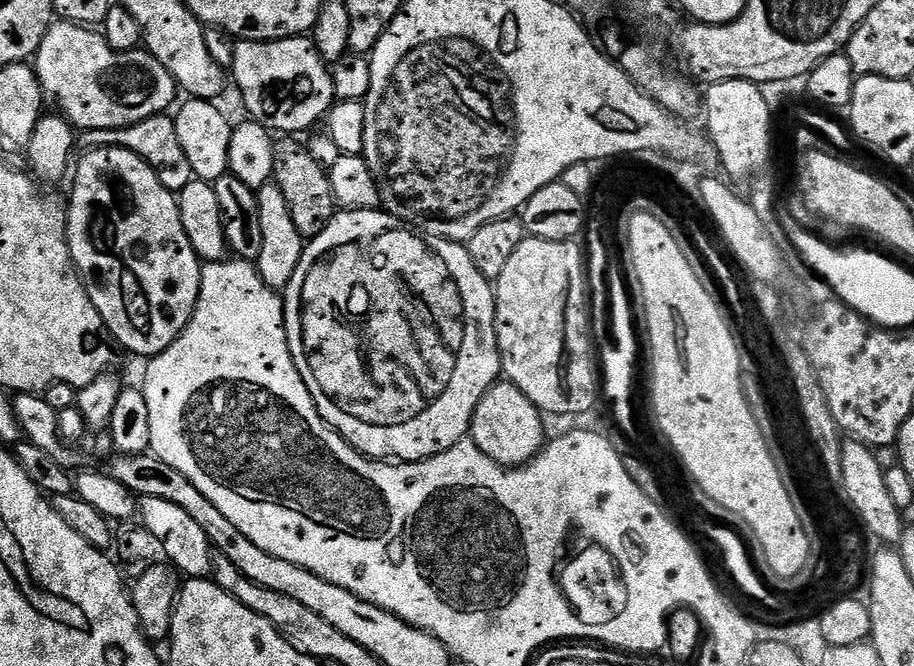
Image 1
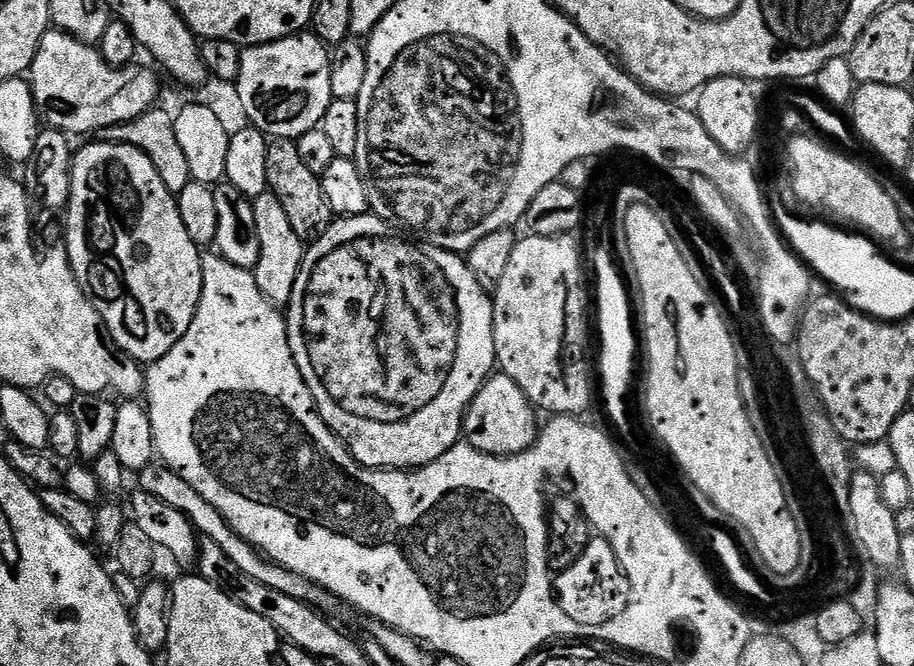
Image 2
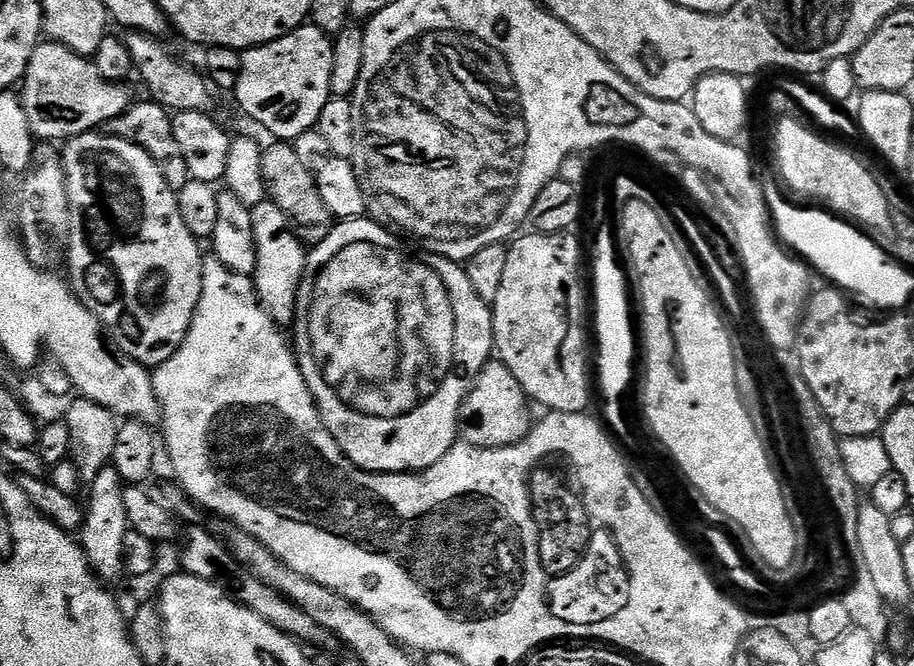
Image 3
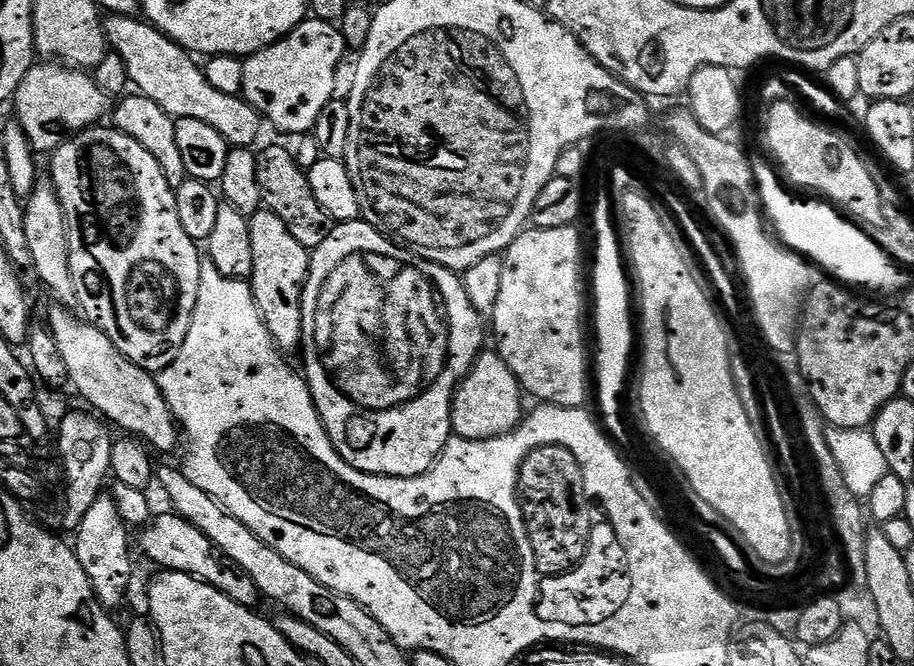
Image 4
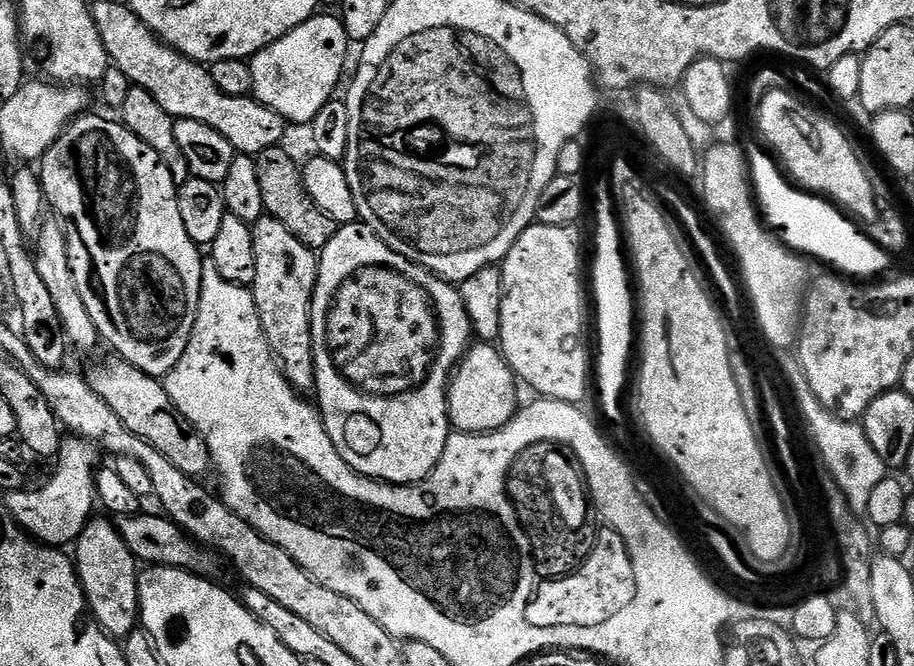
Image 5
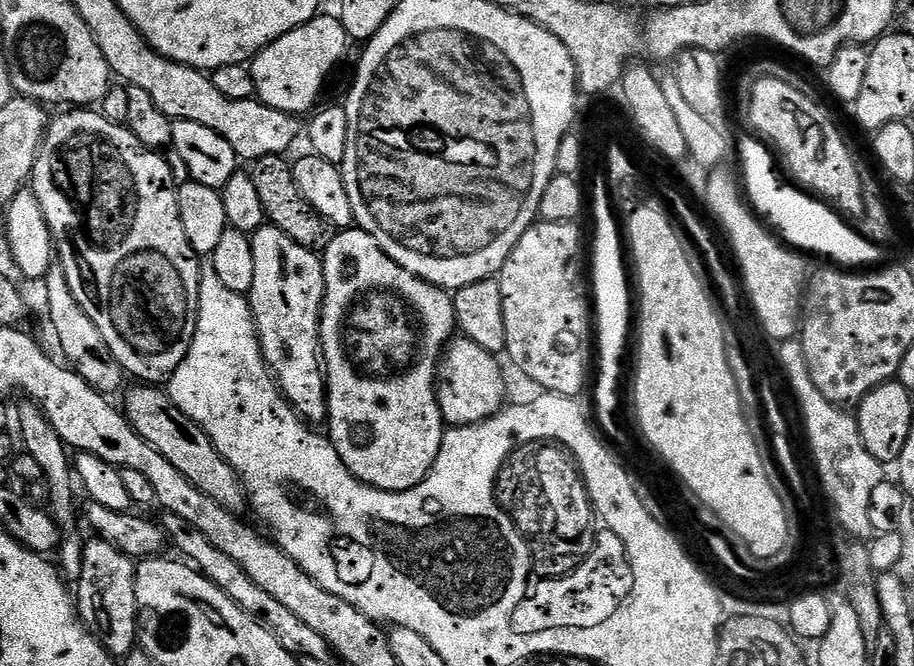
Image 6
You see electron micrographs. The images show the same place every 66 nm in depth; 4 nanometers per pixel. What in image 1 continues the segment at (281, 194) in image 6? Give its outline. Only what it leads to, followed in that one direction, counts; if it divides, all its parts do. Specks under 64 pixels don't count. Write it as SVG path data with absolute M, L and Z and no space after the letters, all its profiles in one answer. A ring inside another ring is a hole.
M284 138L281 139L284 141L279 141L276 144L276 153L274 154L274 170L272 171L272 175L274 177L274 183L278 185L278 187L282 190L282 194L286 194L286 206L290 206L290 218L294 218L294 226L298 226L298 234L305 238L311 238L313 236L317 236L318 234L322 234L322 230L326 230L326 226L330 226L330 222L335 218L338 205L336 199L334 198L334 190L330 190L330 178L328 177L328 168L325 165L320 165L318 161L316 161L316 156L312 152L307 152L306 149L303 148L302 145L299 144L299 139L296 138Z

